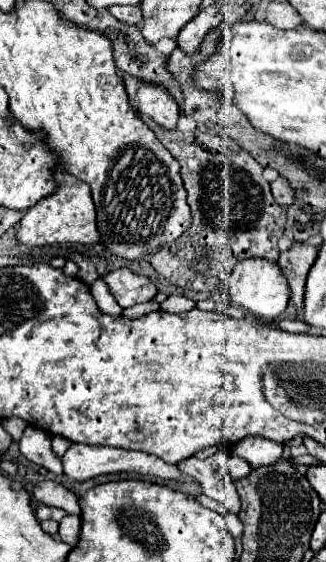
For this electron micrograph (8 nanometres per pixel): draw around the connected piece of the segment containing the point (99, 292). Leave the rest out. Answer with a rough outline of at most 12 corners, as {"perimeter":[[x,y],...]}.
{"perimeter":[[103,279],[91,285],[97,307],[109,315],[121,315],[123,309],[113,301]]}

